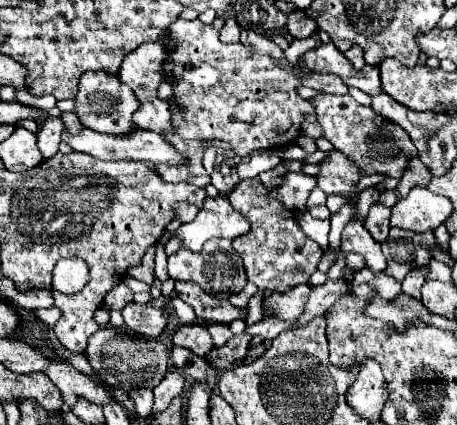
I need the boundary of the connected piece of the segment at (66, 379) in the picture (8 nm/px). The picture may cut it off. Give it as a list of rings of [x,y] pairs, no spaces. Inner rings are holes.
[[[56,358],[50,360],[50,366],[42,370],[56,386],[56,390],[62,394],[62,400],[72,408],[78,398],[86,398],[88,402],[94,402],[98,406],[104,406],[108,402],[118,402],[108,388],[92,380],[90,376],[82,374],[74,366],[60,362]]]

